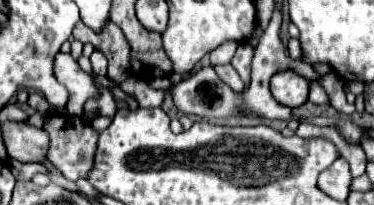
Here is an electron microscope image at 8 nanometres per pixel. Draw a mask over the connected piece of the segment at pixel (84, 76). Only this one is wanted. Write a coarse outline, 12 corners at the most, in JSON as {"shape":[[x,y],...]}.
{"shape":[[57,55],[55,77],[69,91],[69,115],[83,115],[97,83],[71,55]]}

